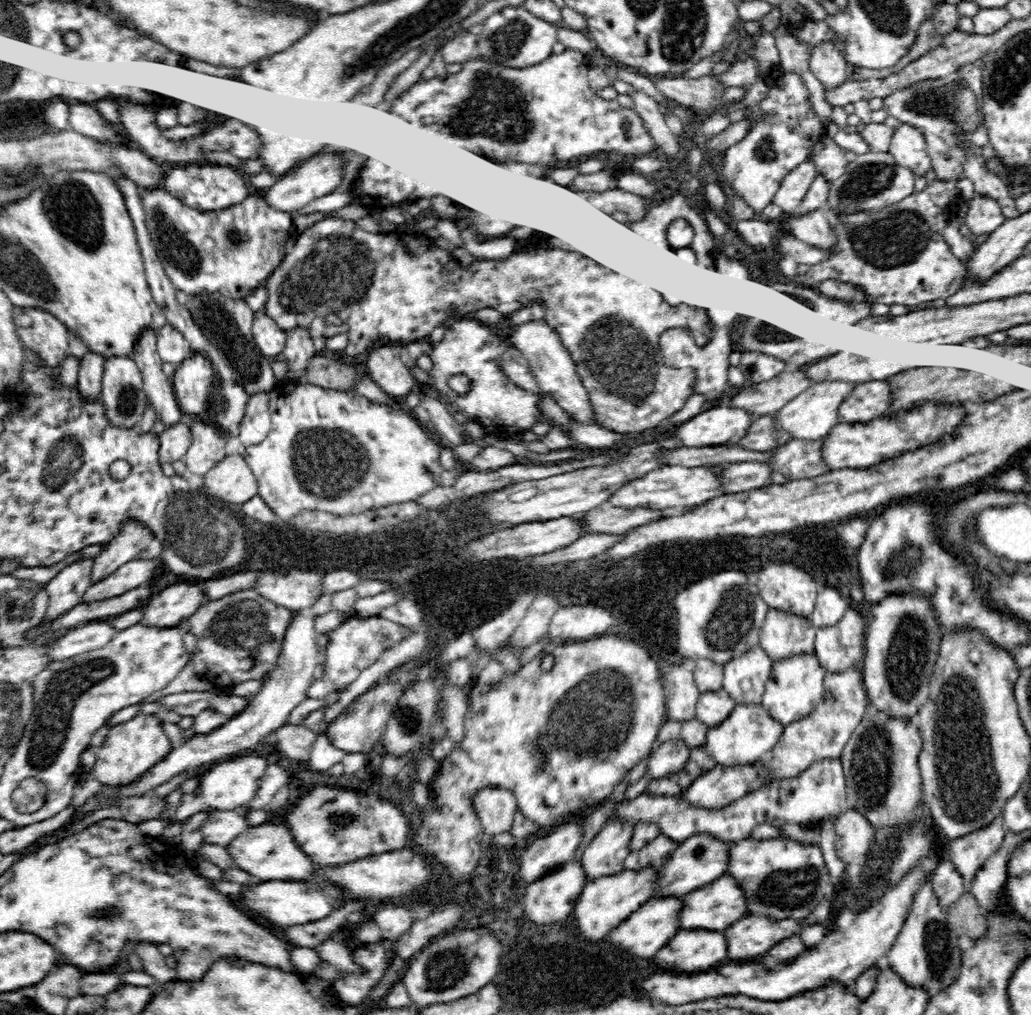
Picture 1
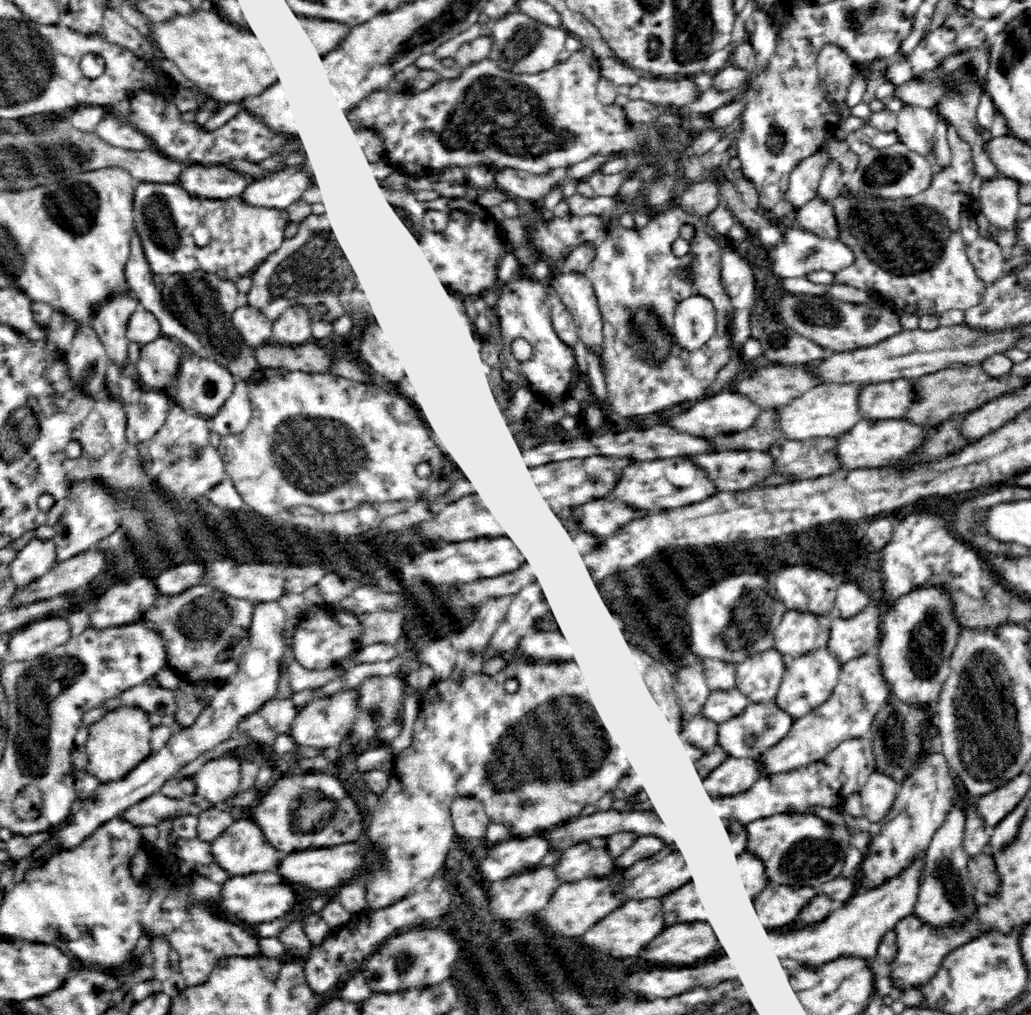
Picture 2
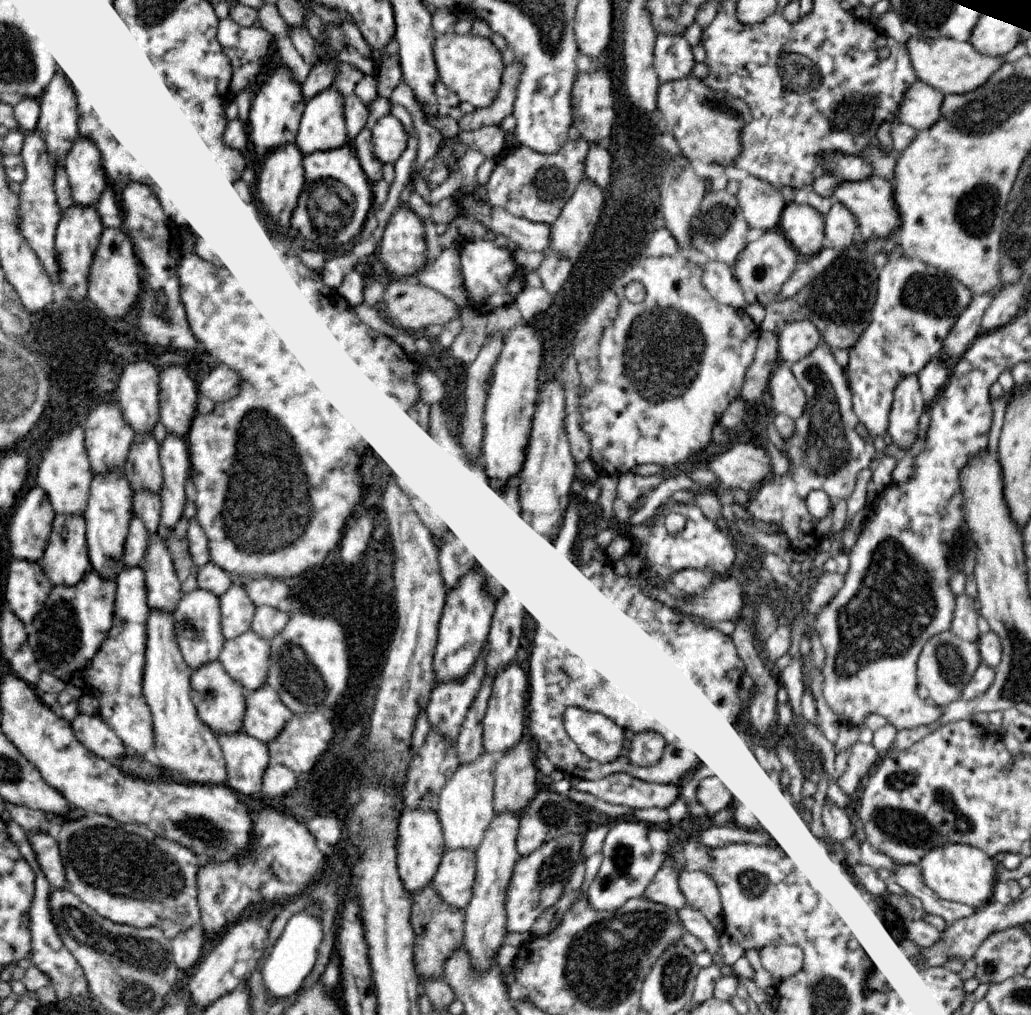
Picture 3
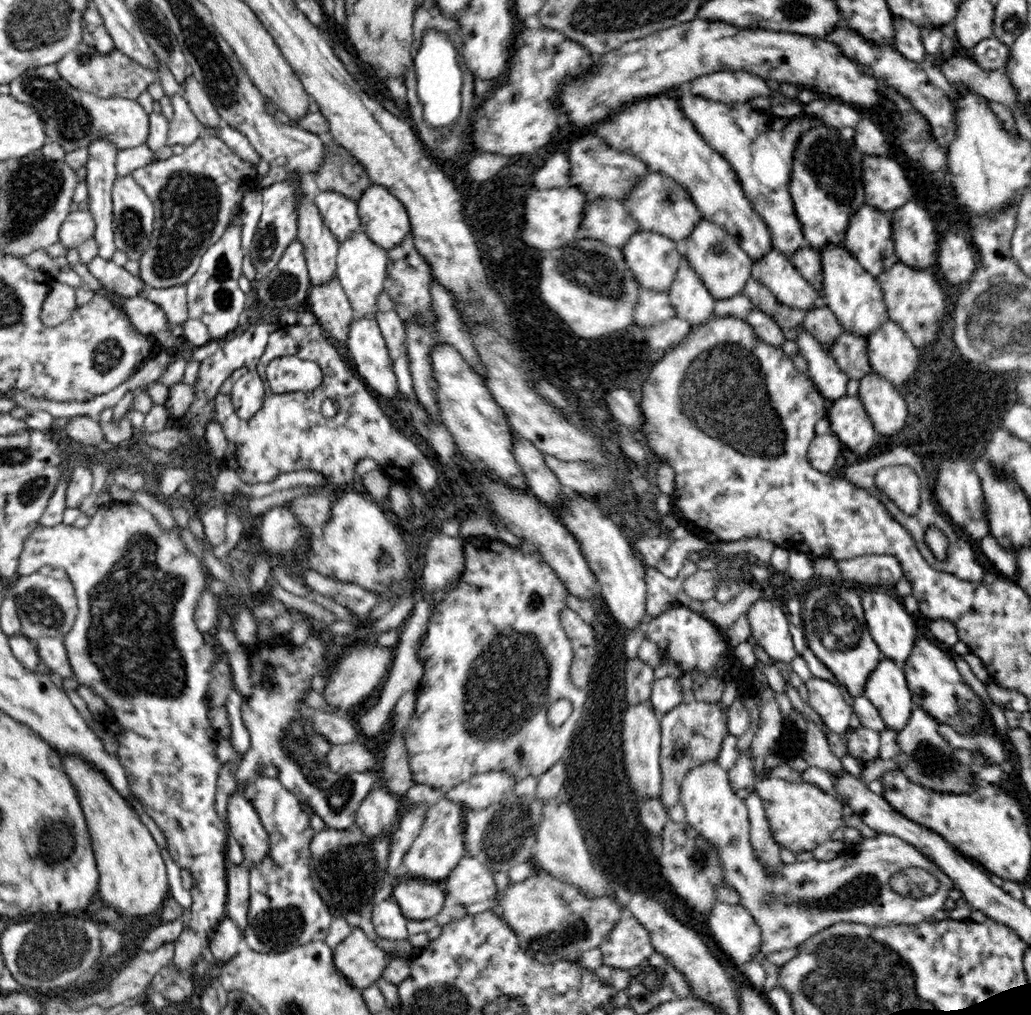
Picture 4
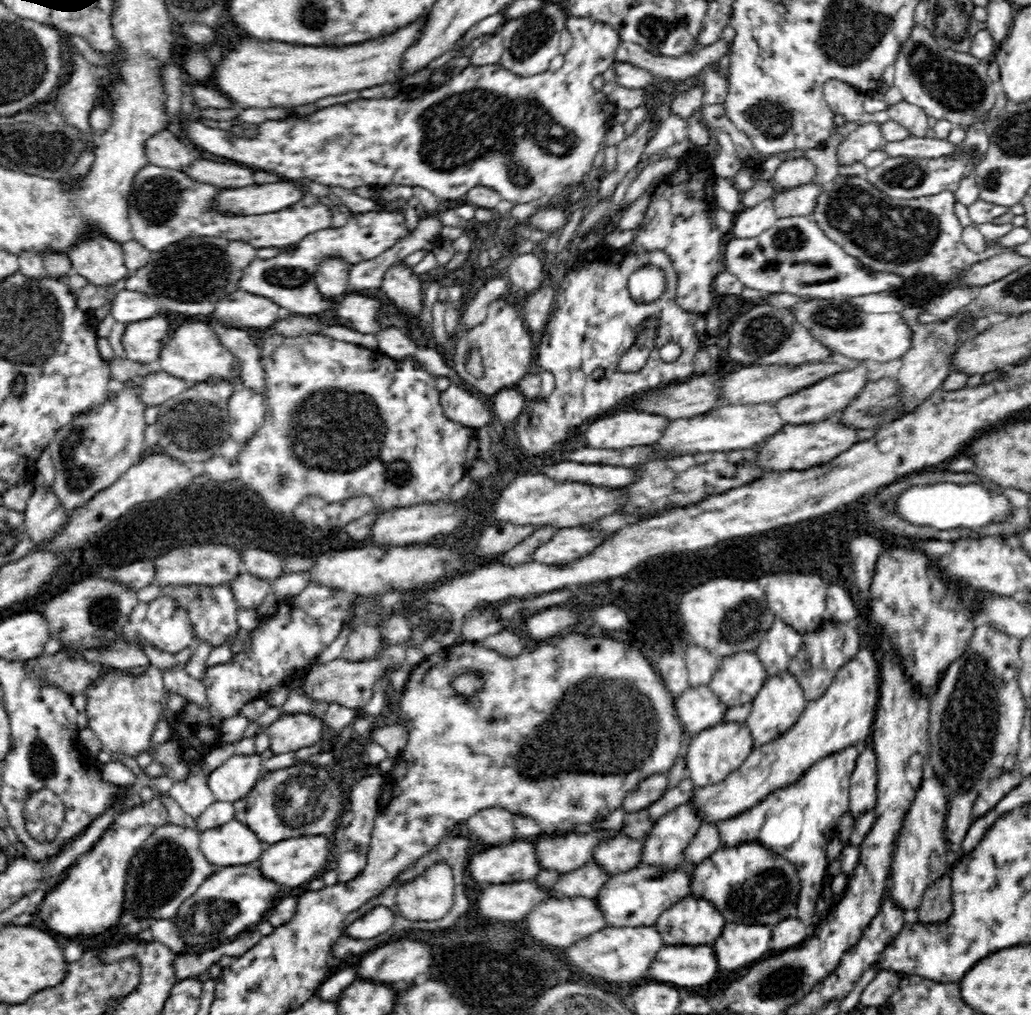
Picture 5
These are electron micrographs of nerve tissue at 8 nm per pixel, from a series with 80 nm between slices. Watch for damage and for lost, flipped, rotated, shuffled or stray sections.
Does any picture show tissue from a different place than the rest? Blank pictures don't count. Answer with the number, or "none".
none

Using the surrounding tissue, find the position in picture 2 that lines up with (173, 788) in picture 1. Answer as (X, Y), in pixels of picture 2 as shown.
(164, 789)

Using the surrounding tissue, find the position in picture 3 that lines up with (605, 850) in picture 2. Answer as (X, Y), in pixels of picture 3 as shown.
(150, 501)

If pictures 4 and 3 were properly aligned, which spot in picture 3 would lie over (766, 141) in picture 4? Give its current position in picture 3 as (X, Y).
(101, 680)

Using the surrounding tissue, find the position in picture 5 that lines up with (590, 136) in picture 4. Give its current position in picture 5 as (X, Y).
(860, 643)

